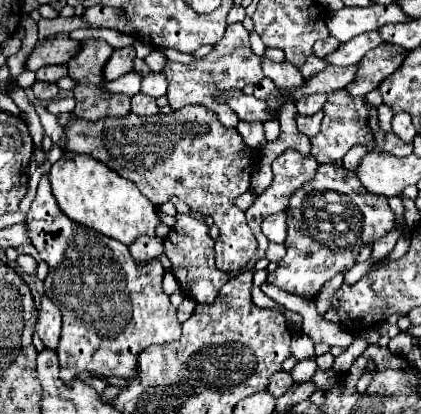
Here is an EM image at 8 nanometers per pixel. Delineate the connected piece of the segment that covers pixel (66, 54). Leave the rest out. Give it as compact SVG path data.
M64 36L38 40L32 54L26 60L26 70L38 72L50 64L66 64L80 50L80 42Z

